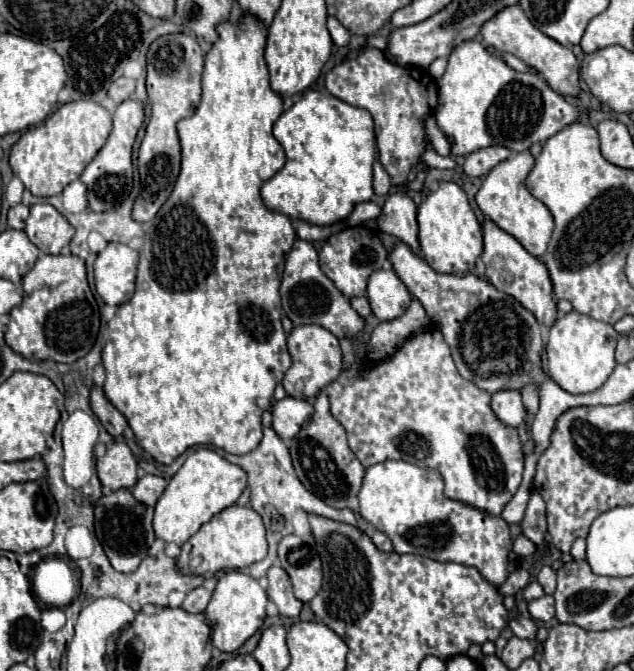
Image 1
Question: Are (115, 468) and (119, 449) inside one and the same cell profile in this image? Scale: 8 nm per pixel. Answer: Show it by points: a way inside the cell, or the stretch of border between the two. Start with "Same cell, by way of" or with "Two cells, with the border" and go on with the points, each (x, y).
Same cell, by way of (119, 460)

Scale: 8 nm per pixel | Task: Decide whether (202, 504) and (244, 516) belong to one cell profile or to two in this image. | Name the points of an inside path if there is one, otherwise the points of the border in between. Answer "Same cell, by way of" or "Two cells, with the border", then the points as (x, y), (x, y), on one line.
Two cells, with the border (181, 546), (190, 537), (193, 537), (202, 525), (208, 523), (214, 515), (218, 515), (226, 507), (232, 507), (232, 505), (237, 504)

